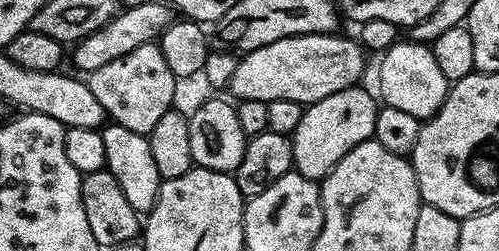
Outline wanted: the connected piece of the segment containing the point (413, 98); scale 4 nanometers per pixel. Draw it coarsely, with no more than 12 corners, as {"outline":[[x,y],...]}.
{"outline":[[397,40],[379,58],[379,101],[433,118],[450,83],[431,45]]}

